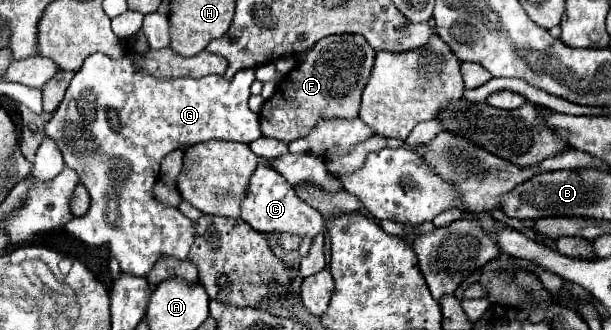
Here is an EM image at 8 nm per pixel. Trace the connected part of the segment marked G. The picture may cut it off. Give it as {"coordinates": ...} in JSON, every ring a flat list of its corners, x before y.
{"coordinates":[[104,54,88,56,44,128,46,136,50,136,60,148,66,166,76,170,80,184,84,184,90,194,88,212,80,218,72,218,66,224,66,230,90,246,108,246,110,254,120,262,120,268,134,276,148,274,160,256,186,260,194,242,194,222,178,208,166,206,154,196,160,160,172,150,206,140,230,140,242,144,258,140,262,136,260,118,248,108,250,86,256,80,254,72,254,68,240,70,232,80,226,80,220,74,208,74,204,78,156,80,138,72,128,56,120,60,112,60]]}

